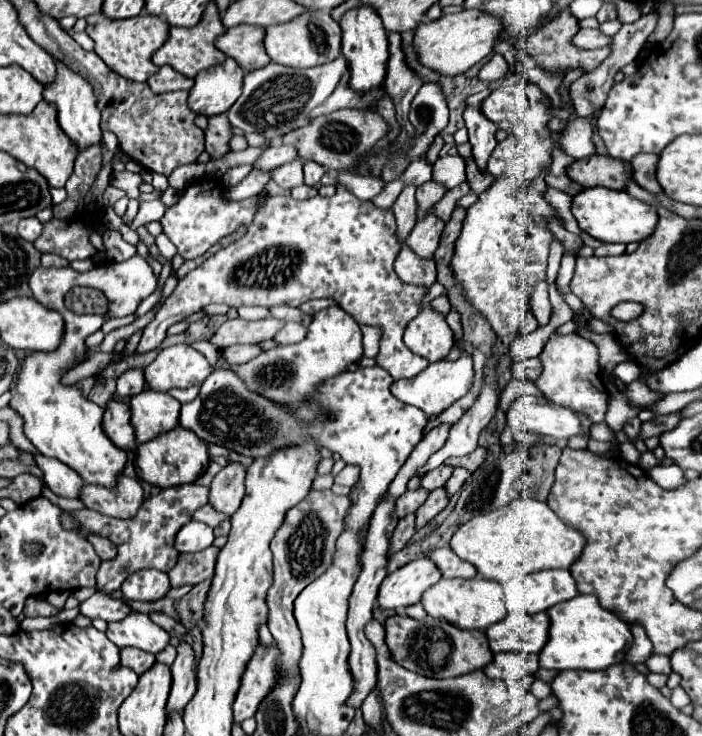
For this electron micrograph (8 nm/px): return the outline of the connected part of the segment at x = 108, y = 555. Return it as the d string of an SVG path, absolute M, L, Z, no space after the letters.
M89 536L89 540L93 542L97 554L103 558L103 560L113 560L117 556L115 552L115 544L111 544L111 540L107 538L99 538L99 536Z

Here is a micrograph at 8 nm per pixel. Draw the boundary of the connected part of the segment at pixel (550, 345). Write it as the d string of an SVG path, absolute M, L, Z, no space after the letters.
M553 332L539 358L543 364L543 372L541 372L539 380L535 380L535 386L543 392L543 396L549 402L553 402L557 406L571 408L579 414L585 414L593 424L605 422L609 394L607 394L603 382L599 380L595 344L591 344L589 340L581 338L575 332L567 334L567 336Z

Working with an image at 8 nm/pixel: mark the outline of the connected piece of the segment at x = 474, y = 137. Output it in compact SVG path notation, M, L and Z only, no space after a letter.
M477 106L467 108L463 118L465 118L465 126L469 130L469 144L473 146L473 158L479 166L479 172L487 174L487 160L489 160L493 148L497 146L497 142L495 142L497 126L491 120L487 120Z

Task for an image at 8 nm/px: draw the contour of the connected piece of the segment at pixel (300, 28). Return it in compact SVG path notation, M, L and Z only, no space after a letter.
M307 10L305 16L265 28L265 50L277 64L291 68L313 68L341 56L341 28L329 12Z

